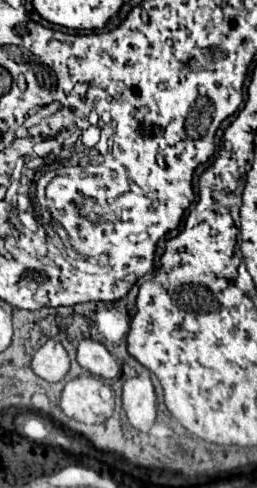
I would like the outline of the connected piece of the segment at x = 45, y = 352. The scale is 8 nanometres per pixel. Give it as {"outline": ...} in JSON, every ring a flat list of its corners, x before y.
{"outline":[[50,338,34,356,32,370,46,382,60,382,70,370,70,358,58,338]]}

